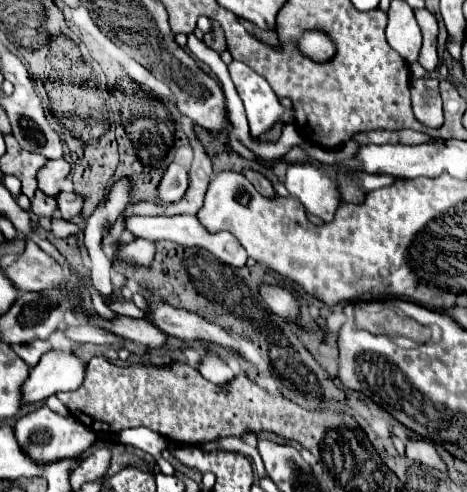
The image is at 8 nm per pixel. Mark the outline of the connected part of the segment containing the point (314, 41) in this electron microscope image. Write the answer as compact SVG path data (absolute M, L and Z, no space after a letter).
M318 31L304 33L304 37L300 39L300 49L310 59L316 59L316 61L328 61L334 55L334 43L324 33L318 33Z

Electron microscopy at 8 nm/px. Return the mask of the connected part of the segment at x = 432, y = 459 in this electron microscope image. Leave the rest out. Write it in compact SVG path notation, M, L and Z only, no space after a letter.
M408 439L406 441L406 457L412 459L412 461L418 461L418 463L424 463L428 467L434 467L434 469L438 469L442 473L448 473L446 463L438 455L438 451L436 451L432 441L426 441L426 439L412 441L412 439Z

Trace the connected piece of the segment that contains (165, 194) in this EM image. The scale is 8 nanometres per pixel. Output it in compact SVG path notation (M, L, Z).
M172 163L162 175L162 179L156 187L156 195L162 203L174 203L184 197L186 189L188 189L188 171L184 167Z

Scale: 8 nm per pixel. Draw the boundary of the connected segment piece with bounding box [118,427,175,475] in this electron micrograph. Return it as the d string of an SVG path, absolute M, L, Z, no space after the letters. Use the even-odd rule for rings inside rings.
M137 427L121 431L118 434L118 441L149 452L155 458L156 464L162 473L163 470L167 470L166 474L175 474L174 467L161 456L161 451L169 444L169 440L166 437L162 437L162 435L146 427Z

